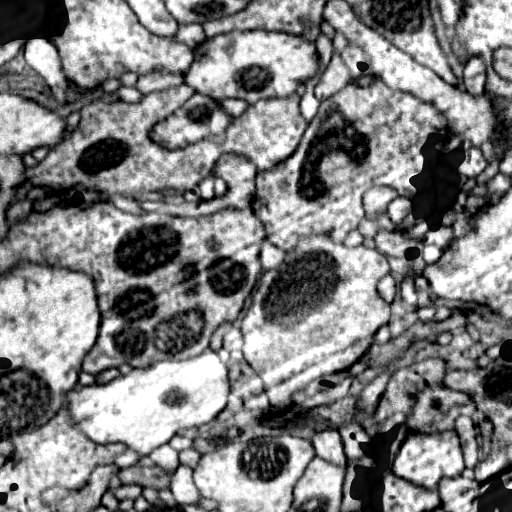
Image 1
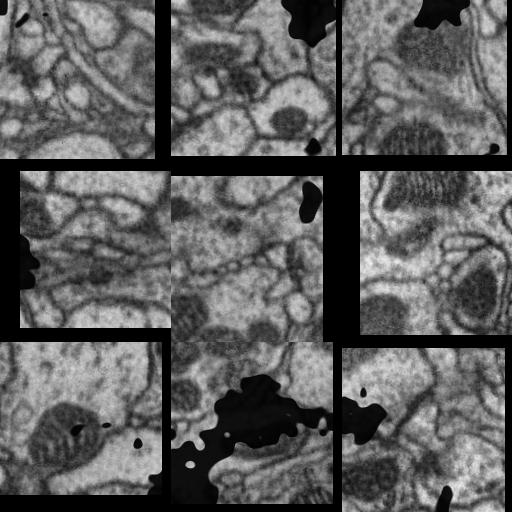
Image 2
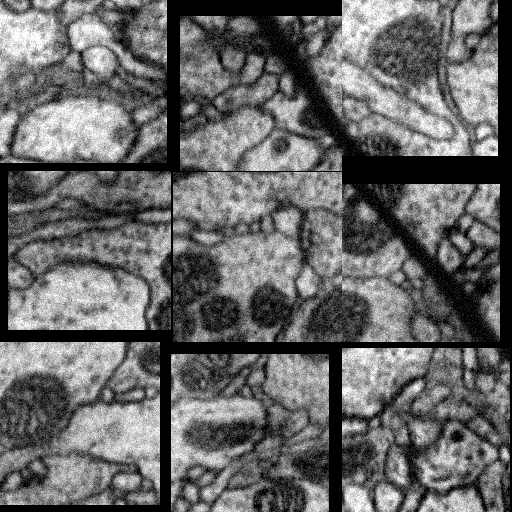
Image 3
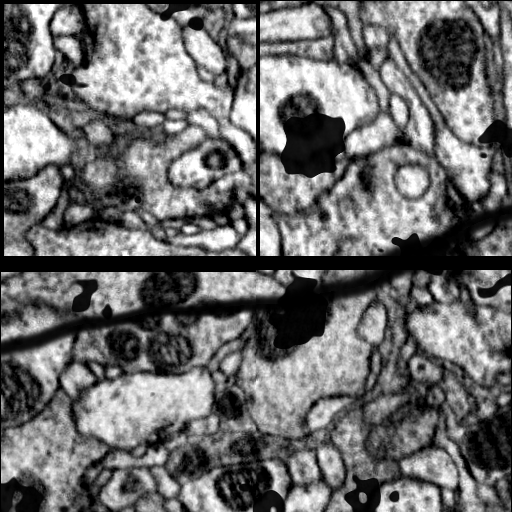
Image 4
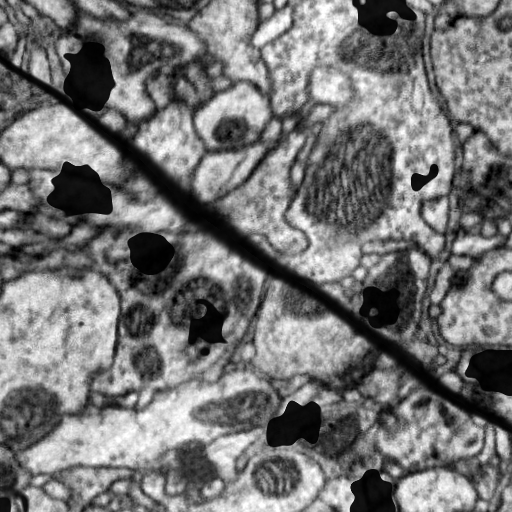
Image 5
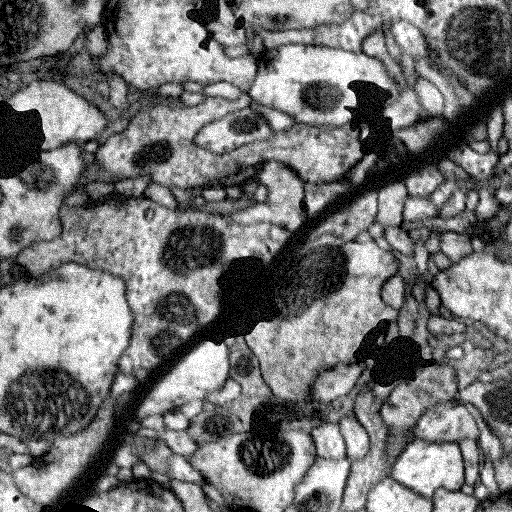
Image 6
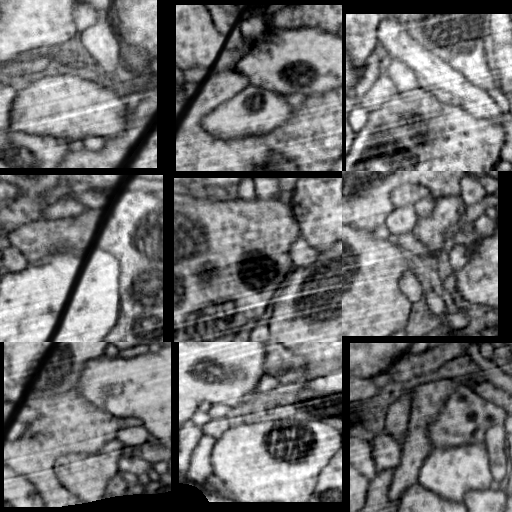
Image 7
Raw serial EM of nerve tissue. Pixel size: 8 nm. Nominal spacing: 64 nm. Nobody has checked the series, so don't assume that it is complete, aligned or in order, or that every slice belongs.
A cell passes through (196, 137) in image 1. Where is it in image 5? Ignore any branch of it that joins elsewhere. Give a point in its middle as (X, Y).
(216, 176)

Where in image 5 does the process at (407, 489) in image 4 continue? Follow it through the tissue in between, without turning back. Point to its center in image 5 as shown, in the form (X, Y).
(432, 498)

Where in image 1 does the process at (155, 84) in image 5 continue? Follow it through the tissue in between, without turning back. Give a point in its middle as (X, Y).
(149, 7)

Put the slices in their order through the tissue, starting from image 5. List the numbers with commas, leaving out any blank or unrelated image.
5, 2, 3, 7, 1, 6, 4

